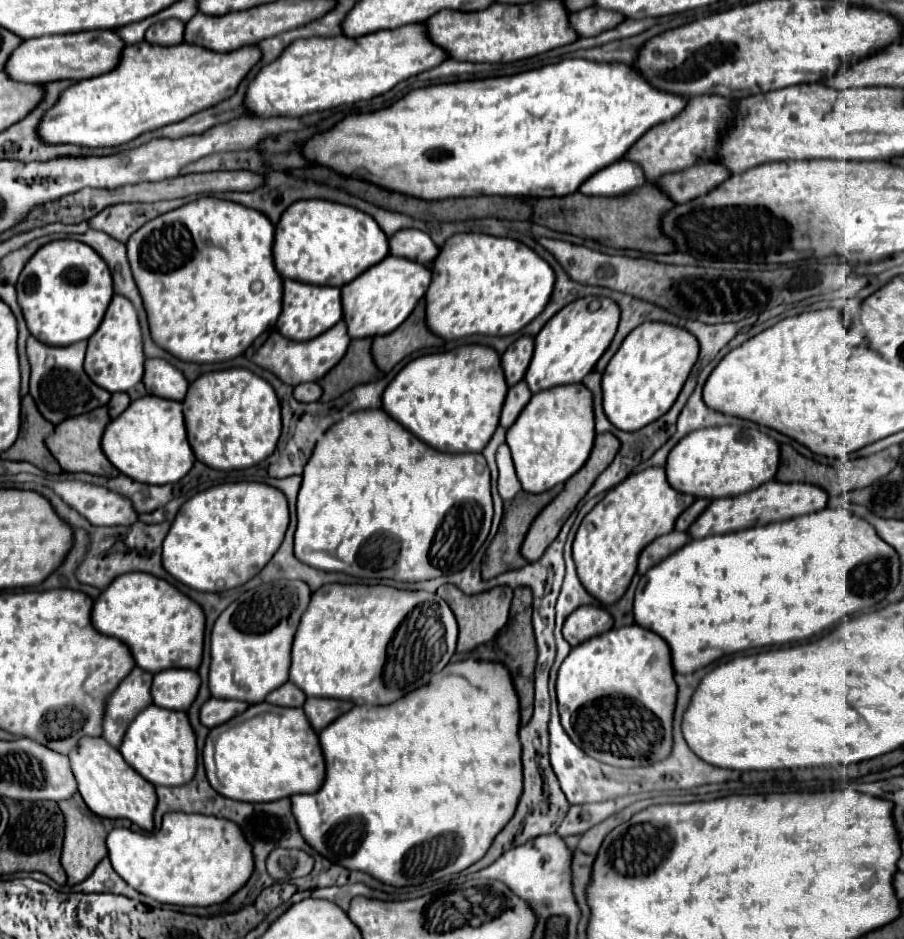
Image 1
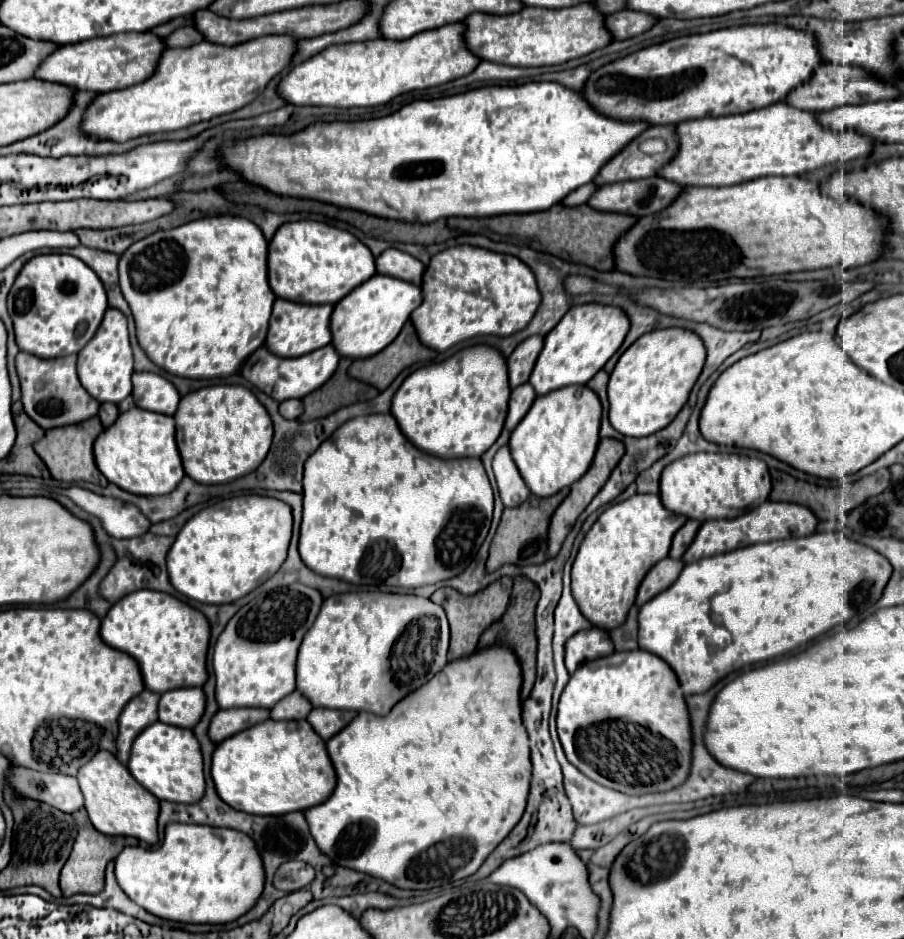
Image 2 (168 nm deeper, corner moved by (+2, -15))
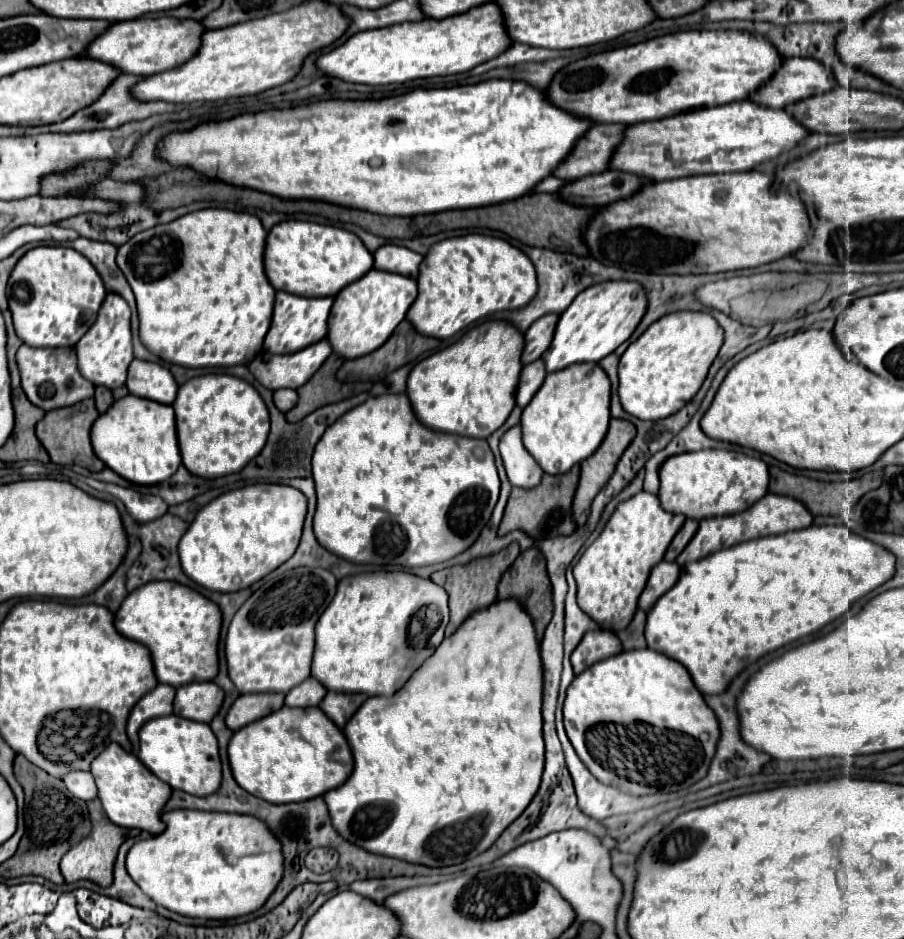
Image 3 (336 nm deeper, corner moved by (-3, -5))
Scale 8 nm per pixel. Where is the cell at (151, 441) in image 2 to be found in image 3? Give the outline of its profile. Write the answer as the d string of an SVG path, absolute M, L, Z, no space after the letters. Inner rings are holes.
M124 396L96 418L90 430L94 454L116 474L136 484L160 484L182 464L172 406L138 396Z

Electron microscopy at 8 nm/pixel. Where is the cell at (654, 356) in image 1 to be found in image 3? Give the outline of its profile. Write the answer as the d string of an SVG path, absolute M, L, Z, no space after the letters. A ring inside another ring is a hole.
M672 312L650 324L620 358L618 394L624 410L640 420L660 420L678 412L700 390L722 342L724 330L708 312Z

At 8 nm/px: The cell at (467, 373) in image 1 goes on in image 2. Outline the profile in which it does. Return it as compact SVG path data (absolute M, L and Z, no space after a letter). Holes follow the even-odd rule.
M471 346L459 350L441 364L423 366L409 374L393 396L391 414L407 440L411 440L419 450L437 458L479 458L493 446L503 430L509 394L511 388L507 380L505 358L495 348Z

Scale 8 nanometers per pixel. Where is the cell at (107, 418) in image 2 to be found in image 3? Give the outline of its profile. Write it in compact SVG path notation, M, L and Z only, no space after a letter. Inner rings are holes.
M96 386L96 394L94 394L94 402L96 402L96 410L102 414L108 410L108 406L114 402L112 392L104 386Z

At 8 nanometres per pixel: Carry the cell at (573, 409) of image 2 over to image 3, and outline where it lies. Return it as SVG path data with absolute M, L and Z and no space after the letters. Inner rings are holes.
M572 364L564 370L550 372L544 380L544 386L534 394L532 402L522 412L522 440L526 450L536 458L548 474L564 474L574 464L586 460L604 440L610 420L610 378L600 368L600 364Z

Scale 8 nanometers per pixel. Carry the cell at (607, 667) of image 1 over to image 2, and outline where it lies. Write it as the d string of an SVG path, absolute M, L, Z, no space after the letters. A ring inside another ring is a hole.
M641 648L579 666L559 700L557 732L577 770L625 794L665 792L689 774L691 726L677 676L667 662Z

